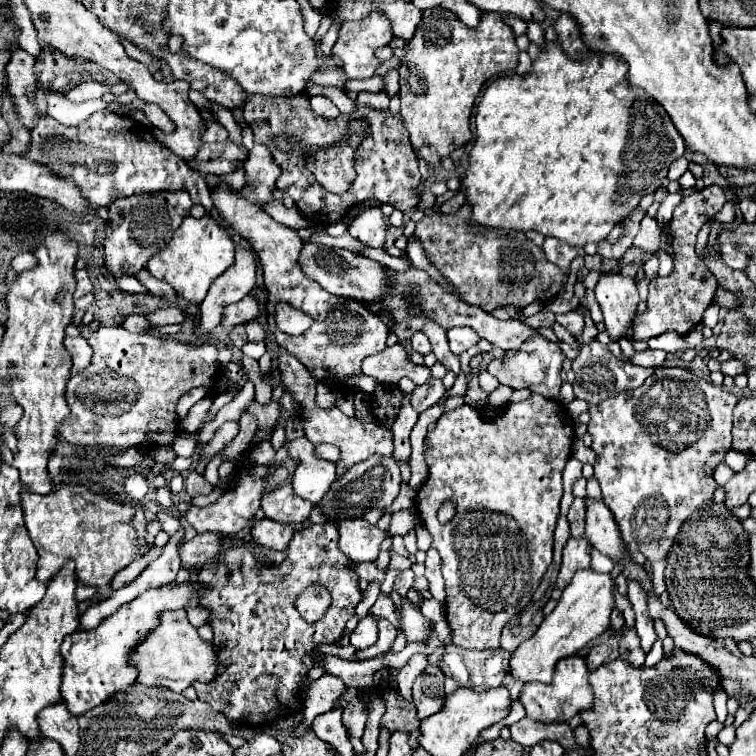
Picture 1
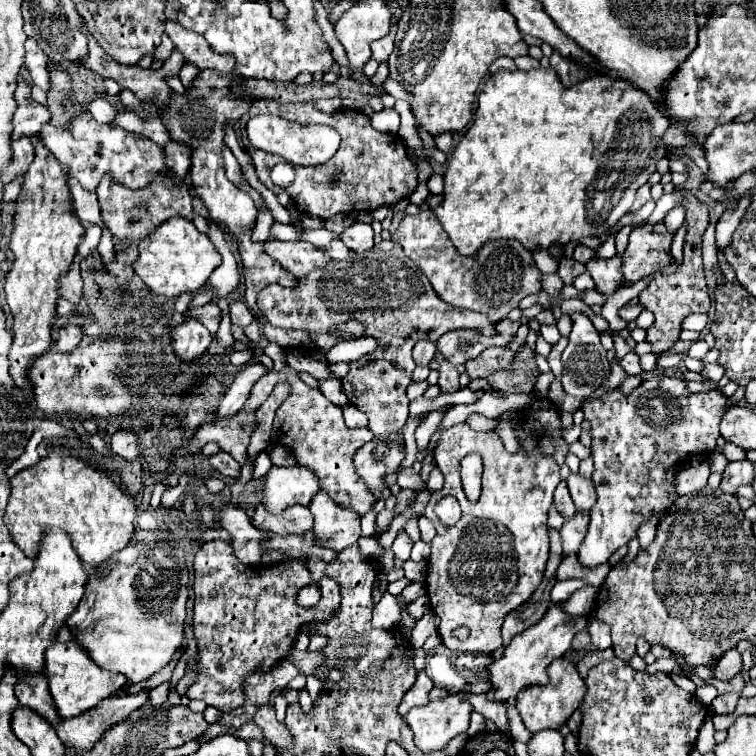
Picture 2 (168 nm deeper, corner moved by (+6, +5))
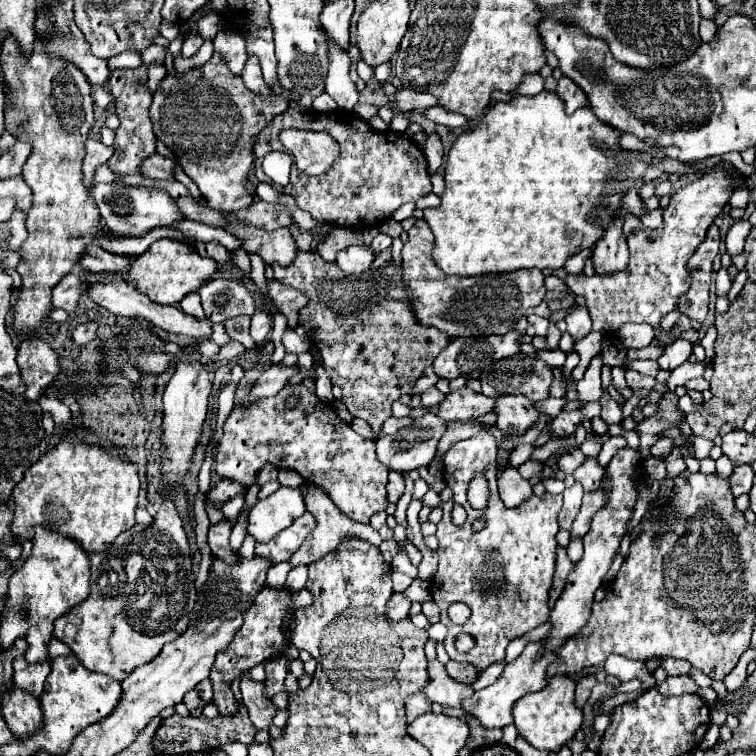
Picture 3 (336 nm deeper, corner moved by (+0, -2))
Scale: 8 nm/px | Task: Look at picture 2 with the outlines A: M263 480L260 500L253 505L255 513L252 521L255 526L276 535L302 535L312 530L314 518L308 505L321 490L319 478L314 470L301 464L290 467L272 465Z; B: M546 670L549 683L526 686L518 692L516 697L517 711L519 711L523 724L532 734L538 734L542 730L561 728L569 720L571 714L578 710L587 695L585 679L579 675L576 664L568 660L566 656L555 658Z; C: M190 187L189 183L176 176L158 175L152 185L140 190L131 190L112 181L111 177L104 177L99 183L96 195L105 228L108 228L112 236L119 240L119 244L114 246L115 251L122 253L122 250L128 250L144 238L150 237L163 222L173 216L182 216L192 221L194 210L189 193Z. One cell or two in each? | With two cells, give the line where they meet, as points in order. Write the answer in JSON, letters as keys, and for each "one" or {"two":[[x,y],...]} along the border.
{"A":{"two":[[259,501],[275,513],[292,503],[300,503],[307,506]]},"B":"one","C":"one"}

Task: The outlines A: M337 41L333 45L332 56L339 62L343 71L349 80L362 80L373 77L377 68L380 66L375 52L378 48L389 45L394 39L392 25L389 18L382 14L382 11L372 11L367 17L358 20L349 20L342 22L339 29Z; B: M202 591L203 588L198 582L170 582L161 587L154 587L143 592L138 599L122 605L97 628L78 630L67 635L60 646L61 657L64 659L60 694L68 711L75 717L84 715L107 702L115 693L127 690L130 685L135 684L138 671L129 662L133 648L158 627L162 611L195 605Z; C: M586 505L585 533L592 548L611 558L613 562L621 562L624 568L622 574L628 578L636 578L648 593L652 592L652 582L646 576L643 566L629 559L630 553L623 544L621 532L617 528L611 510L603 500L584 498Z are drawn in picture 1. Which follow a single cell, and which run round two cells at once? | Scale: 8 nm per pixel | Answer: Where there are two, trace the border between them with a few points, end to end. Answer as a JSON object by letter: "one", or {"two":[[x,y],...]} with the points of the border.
{"A":"one","B":"one","C":"one"}

